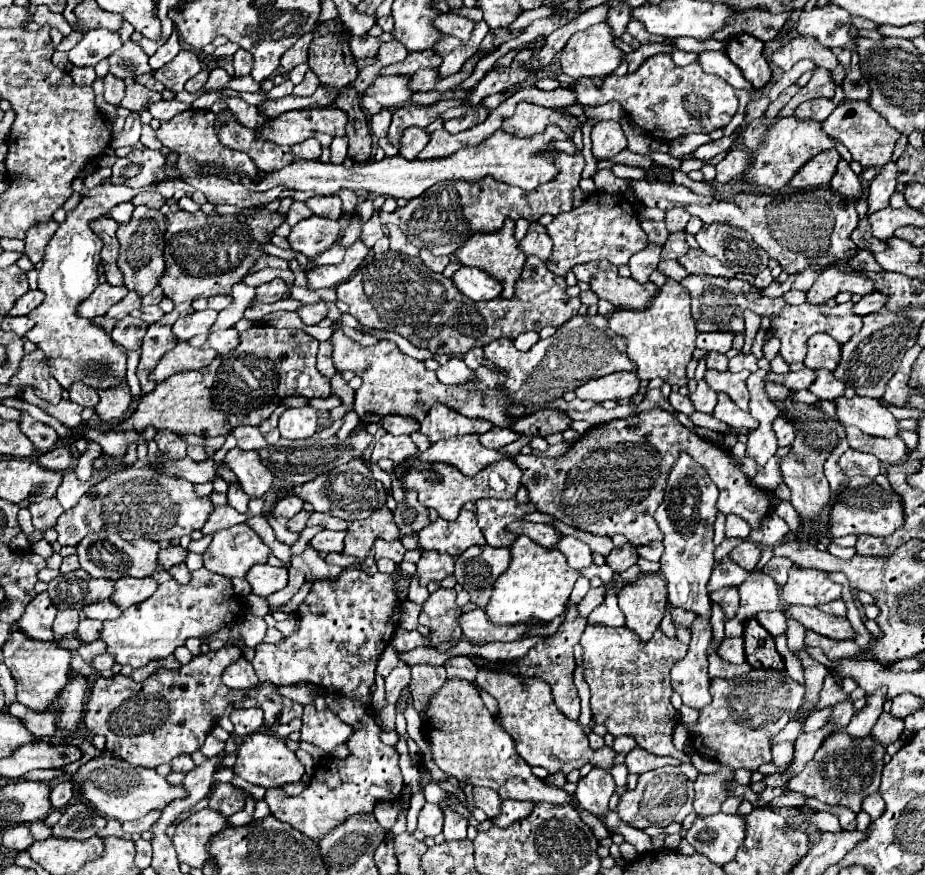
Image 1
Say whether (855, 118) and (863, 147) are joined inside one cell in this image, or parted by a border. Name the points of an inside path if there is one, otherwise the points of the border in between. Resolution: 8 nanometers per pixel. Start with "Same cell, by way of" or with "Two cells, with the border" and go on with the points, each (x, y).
Same cell, by way of (864, 135)

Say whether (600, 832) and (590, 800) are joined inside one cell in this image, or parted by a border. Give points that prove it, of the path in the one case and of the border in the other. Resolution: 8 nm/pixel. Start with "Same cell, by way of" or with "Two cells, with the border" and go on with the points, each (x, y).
Two cells, with the border (577, 806), (588, 810), (606, 825)

